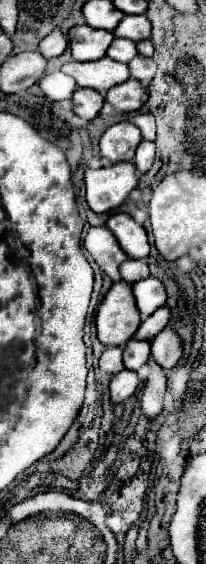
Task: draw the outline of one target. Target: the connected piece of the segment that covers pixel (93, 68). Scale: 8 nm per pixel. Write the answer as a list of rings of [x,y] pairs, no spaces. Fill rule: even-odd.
[[[102,57],[98,61],[90,61],[90,63],[78,63],[78,61],[70,61],[62,67],[62,71],[70,77],[76,79],[78,87],[90,87],[102,93],[100,87],[104,87],[104,93],[108,89],[112,89],[118,83],[124,83],[126,79],[130,79],[128,73],[128,65],[118,63],[110,57]]]

